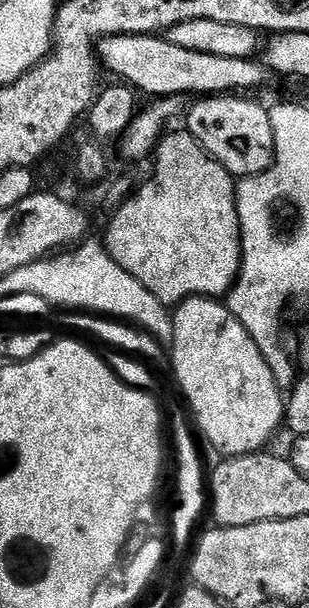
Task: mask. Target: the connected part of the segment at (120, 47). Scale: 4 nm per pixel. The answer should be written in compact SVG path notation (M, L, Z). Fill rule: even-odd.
M160 34L150 36L105 36L98 44L98 60L108 72L121 76L123 83L137 93L145 92L148 98L174 98L182 92L200 92L196 94L244 94L247 88L260 88L270 79L270 73L259 59L218 58L214 54L198 54L198 50L186 50L174 46Z

